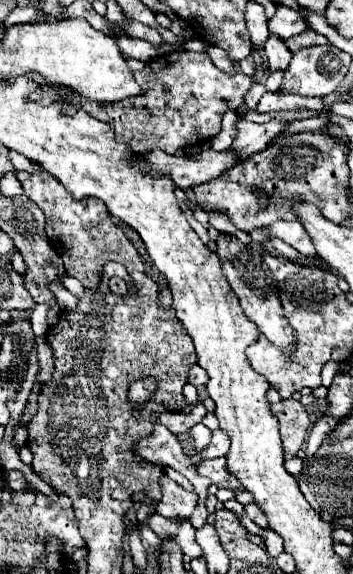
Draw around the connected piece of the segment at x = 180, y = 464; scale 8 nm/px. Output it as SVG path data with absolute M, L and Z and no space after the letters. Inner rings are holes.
M154 426L152 434L146 438L140 438L134 444L134 452L144 460L154 466L170 466L184 474L190 484L194 486L194 492L198 494L198 506L190 516L190 524L194 530L202 528L208 518L206 510L206 498L208 498L208 486L212 484L208 478L200 476L196 466L192 464L190 456L184 454L184 448L176 436L172 436L165 426Z

